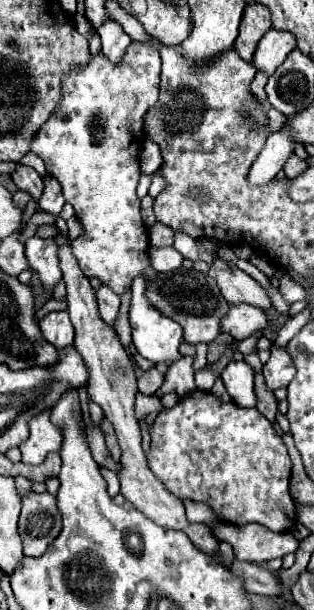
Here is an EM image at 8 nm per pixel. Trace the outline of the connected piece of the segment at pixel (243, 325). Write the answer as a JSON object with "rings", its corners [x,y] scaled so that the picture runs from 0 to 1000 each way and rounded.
{"rings":[[[739,498],[726,515],[707,521],[701,538],[707,544],[739,548],[739,554],[777,557],[847,538],[847,518],[834,508],[796,498]]]}

